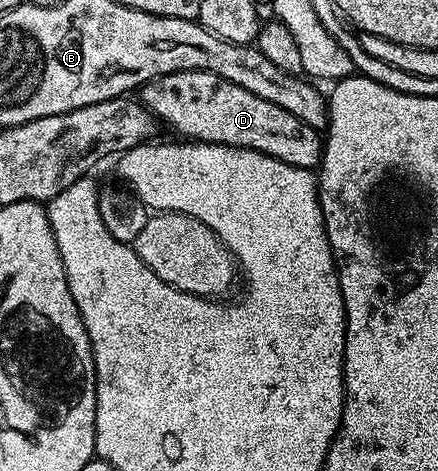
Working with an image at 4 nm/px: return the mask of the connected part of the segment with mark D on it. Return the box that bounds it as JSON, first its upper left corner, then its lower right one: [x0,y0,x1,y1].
[139,72,323,170]

